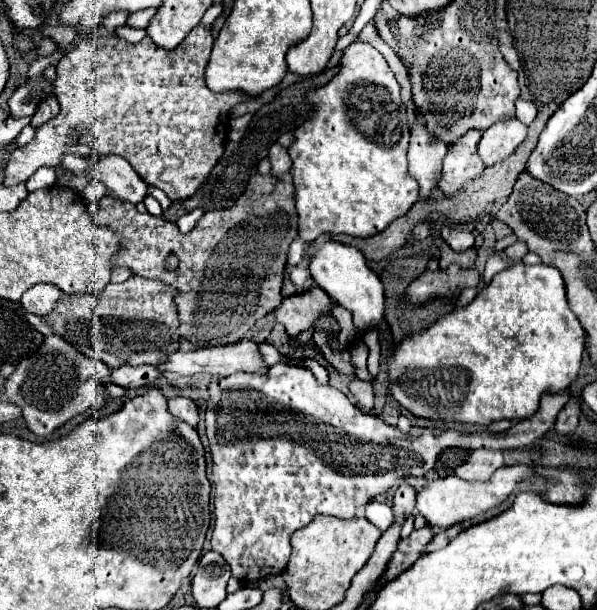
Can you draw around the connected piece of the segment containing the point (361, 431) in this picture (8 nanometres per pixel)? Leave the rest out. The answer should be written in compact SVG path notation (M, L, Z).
M270 366L270 370L260 376L260 390L220 392L220 388L212 384L206 418L220 418L216 438L208 438L215 488L213 515L216 523L212 532L212 550L224 556L234 578L242 582L256 582L272 574L282 574L290 558L290 536L296 528L306 526L316 514L330 514L344 520L358 516L362 506L386 490L386 476L396 476L398 460L416 460L412 470L416 476L424 478L434 468L438 454L447 448L459 447L469 451L524 448L542 438L554 426L558 412L568 400L570 390L564 390L562 394L544 394L540 410L532 418L516 422L504 434L462 434L456 430L436 432L426 428L410 428L408 434L402 434L398 428L386 426L380 418L362 414L340 390L318 384L312 372L300 366Z

